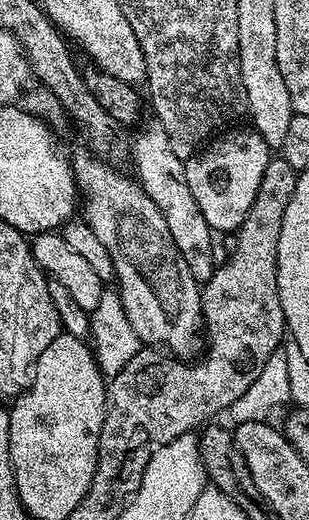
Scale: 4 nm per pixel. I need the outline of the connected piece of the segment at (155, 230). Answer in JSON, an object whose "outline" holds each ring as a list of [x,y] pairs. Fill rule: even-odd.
{"outline":[[[86,152],[81,154],[76,159],[72,159],[71,165],[73,167],[73,178],[77,182],[77,189],[79,191],[80,201],[83,203],[83,210],[85,206],[85,214],[83,220],[91,228],[91,232],[95,232],[95,236],[99,236],[104,246],[107,247],[107,252],[111,255],[111,262],[115,264],[115,272],[117,273],[115,282],[119,287],[121,296],[121,303],[127,312],[127,320],[131,320],[131,328],[135,328],[135,336],[139,336],[142,344],[148,344],[153,348],[164,348],[168,353],[182,359],[189,360],[194,356],[200,355],[203,350],[203,319],[201,317],[201,292],[202,287],[191,276],[191,268],[187,268],[187,260],[183,260],[183,256],[179,252],[179,248],[175,244],[175,240],[171,240],[171,228],[167,228],[167,220],[163,220],[163,212],[159,212],[159,208],[155,208],[155,200],[151,200],[151,196],[147,196],[147,192],[143,192],[141,183],[129,178],[125,174],[120,174],[116,165],[102,161],[100,158],[94,156],[92,153]]]}

